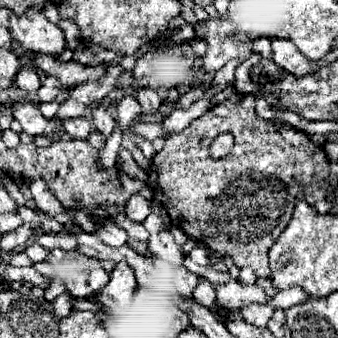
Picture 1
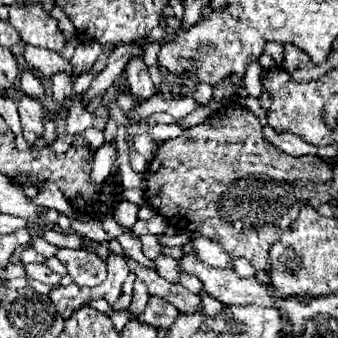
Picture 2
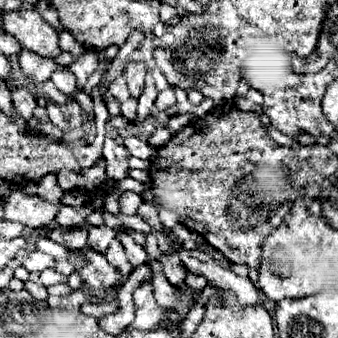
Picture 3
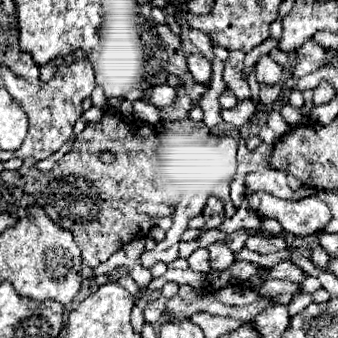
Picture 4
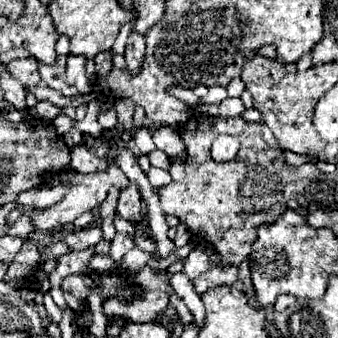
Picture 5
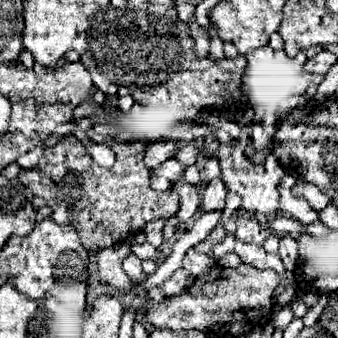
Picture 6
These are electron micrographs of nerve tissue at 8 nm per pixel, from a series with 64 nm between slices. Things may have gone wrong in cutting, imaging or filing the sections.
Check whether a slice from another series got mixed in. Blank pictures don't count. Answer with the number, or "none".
none

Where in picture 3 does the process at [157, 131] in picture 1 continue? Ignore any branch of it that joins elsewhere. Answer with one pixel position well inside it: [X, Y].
[162, 137]

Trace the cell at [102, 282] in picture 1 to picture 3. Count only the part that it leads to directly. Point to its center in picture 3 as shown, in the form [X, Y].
[97, 272]

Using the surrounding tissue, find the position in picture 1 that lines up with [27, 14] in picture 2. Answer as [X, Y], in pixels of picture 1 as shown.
[25, 21]

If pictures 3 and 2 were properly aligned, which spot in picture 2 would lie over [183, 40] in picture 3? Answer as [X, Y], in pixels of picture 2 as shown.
[183, 39]

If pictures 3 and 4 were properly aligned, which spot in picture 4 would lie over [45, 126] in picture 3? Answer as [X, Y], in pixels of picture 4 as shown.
[296, 126]

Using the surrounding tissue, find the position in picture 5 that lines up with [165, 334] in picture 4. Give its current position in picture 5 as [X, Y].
[158, 336]

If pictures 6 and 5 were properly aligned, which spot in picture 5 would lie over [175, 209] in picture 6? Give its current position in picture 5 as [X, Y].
[162, 208]

